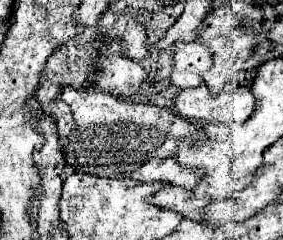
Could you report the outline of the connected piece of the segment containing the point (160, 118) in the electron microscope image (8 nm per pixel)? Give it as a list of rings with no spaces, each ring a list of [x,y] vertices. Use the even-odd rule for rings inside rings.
[[[66,87],[58,93],[58,99],[72,109],[76,123],[74,133],[70,133],[64,143],[66,163],[76,171],[98,177],[124,177],[154,157],[174,157],[176,139],[192,137],[200,131],[170,109],[128,103],[104,93],[82,95],[80,91]]]

